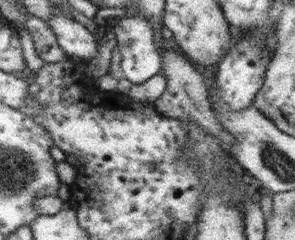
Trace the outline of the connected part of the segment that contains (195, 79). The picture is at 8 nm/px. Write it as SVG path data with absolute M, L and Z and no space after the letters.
M161 44L160 51L162 55L161 74L166 77L166 89L153 102L156 112L169 118L193 121L203 127L209 134L215 136L215 138L223 140L223 142L231 142L229 132L224 129L220 120L213 114L212 107L208 101L204 75L201 71L177 48L165 49Z

